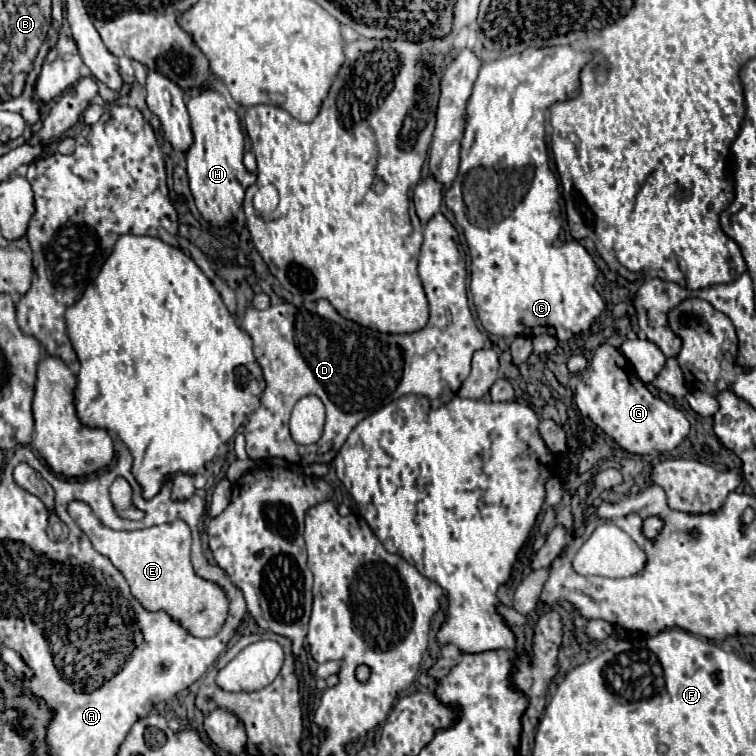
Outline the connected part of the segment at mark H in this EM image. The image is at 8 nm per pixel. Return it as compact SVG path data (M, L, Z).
M215 88L187 90L185 104L191 116L193 132L193 144L185 150L191 194L205 220L215 226L225 226L235 218L235 212L243 204L245 190L257 180L255 174L247 172L243 166L245 136L241 132L239 116L229 108L223 94Z

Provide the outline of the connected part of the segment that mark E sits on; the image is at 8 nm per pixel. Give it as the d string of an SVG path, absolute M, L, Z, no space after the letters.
M81 500L69 504L69 516L79 524L79 528L89 536L97 552L107 556L113 566L125 576L131 588L131 596L145 610L165 610L175 622L179 622L191 636L209 638L215 636L227 616L229 600L225 592L199 576L195 576L189 550L191 550L191 530L183 520L143 528L143 530L111 530L107 528Z

